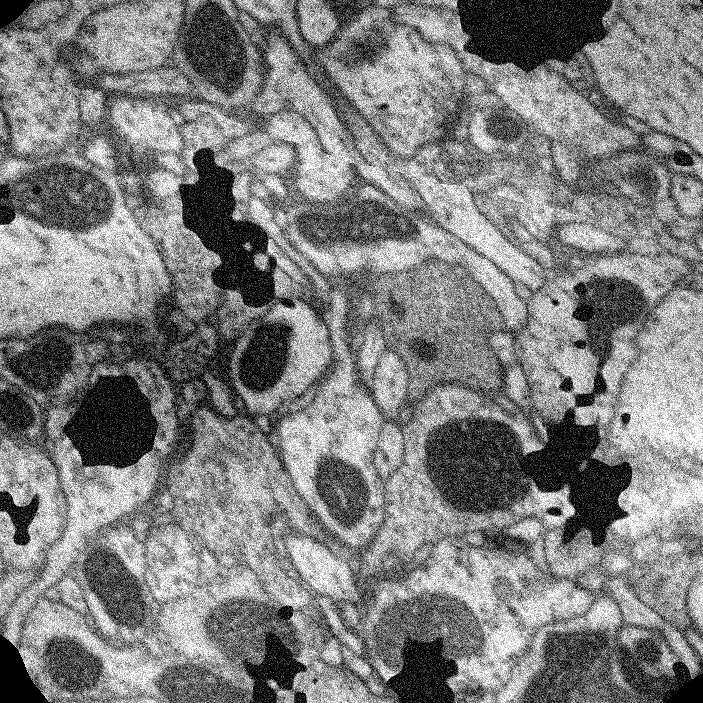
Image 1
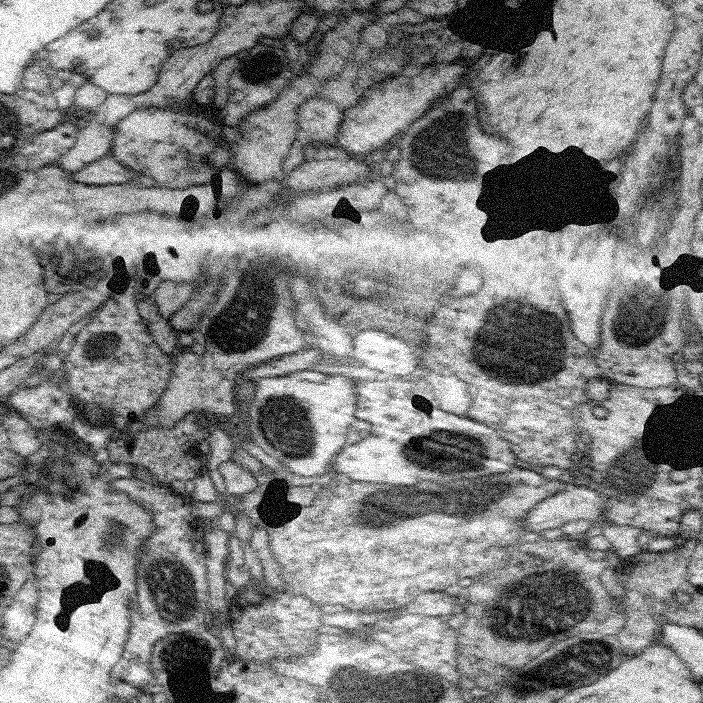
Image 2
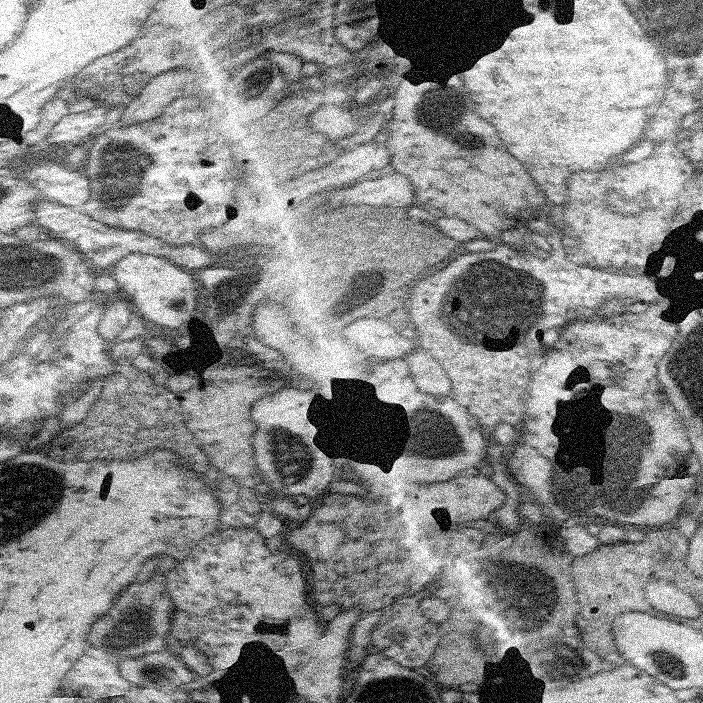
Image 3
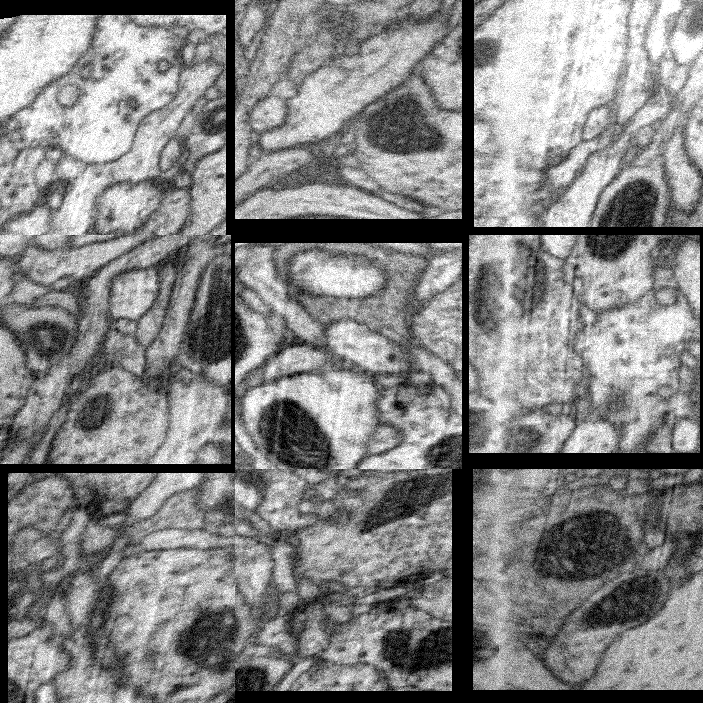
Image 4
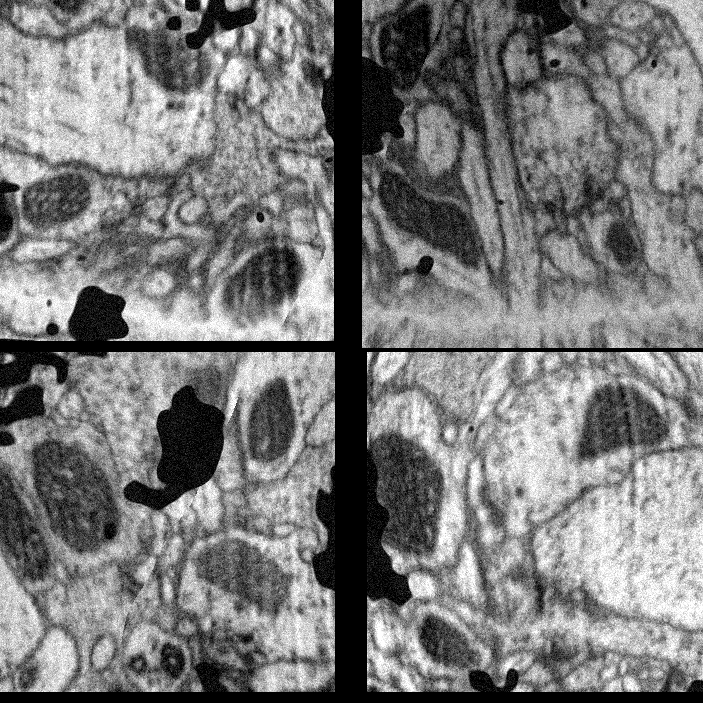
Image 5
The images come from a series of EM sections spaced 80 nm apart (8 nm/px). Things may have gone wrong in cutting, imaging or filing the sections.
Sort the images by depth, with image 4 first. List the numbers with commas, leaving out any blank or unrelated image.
4, 2, 5, 1, 3

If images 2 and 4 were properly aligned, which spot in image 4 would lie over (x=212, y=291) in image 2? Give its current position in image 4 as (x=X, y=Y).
(x=179, y=308)

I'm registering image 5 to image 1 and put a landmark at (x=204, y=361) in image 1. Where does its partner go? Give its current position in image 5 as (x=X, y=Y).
(x=194, y=258)

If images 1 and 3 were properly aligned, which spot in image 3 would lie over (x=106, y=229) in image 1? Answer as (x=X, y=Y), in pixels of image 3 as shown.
(x=69, y=492)

